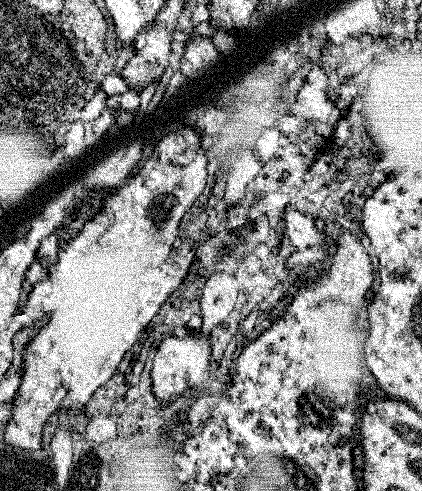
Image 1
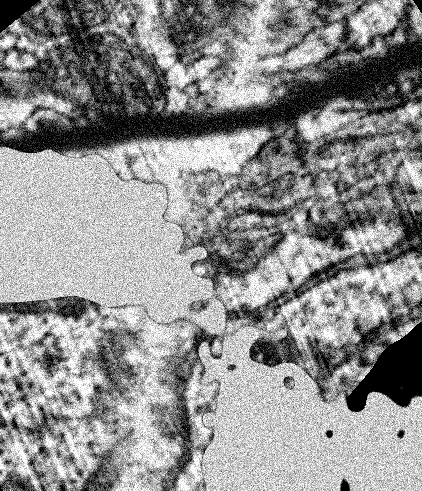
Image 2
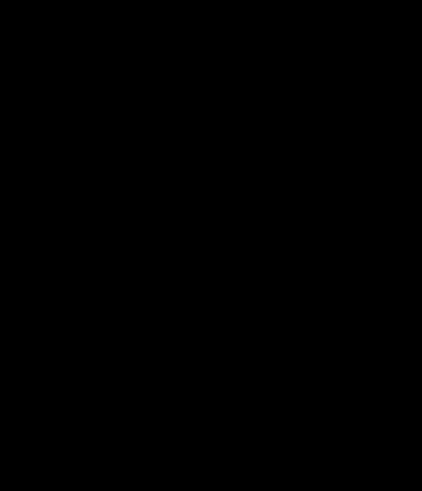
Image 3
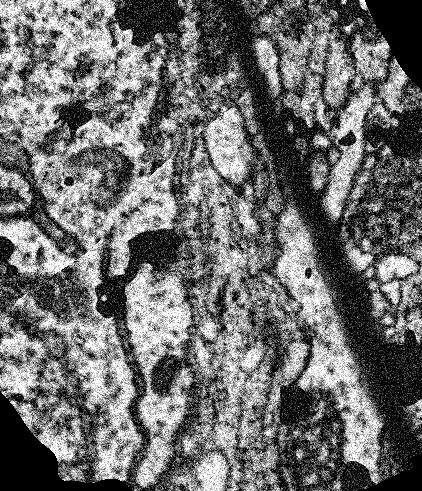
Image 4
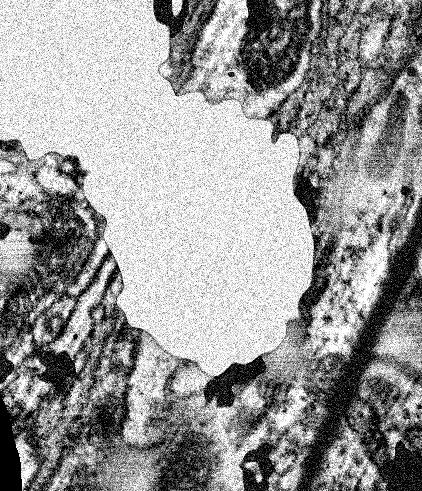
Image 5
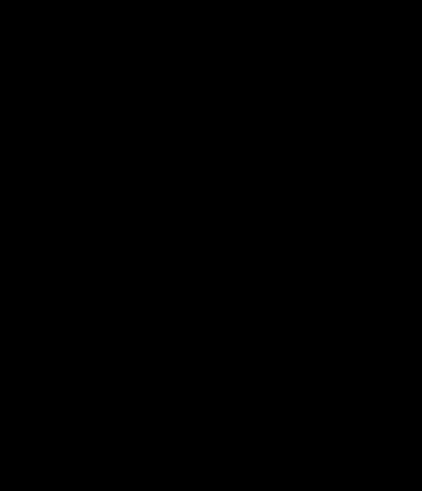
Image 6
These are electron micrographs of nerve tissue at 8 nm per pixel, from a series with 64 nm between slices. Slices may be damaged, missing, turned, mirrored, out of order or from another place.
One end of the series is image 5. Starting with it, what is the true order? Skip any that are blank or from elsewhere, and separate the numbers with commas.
5, 4, 2, 1

